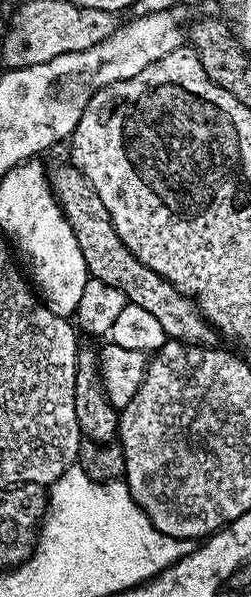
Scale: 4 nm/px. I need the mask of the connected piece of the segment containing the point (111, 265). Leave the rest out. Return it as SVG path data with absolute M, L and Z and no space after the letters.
M63 160L47 166L47 178L51 182L51 190L59 202L59 207L63 209L64 216L73 228L73 234L77 236L81 256L85 256L88 275L101 280L101 284L110 284L111 287L117 288L117 292L124 294L130 305L145 308L145 312L150 312L161 324L168 339L186 342L189 346L214 347L217 331L199 311L195 299L173 288L169 280L153 272L153 268L141 264L141 260L137 260L137 256L133 256L133 252L125 248L121 236L117 236L113 228L109 208L101 204L101 196L97 196L87 177L72 166L70 161Z

